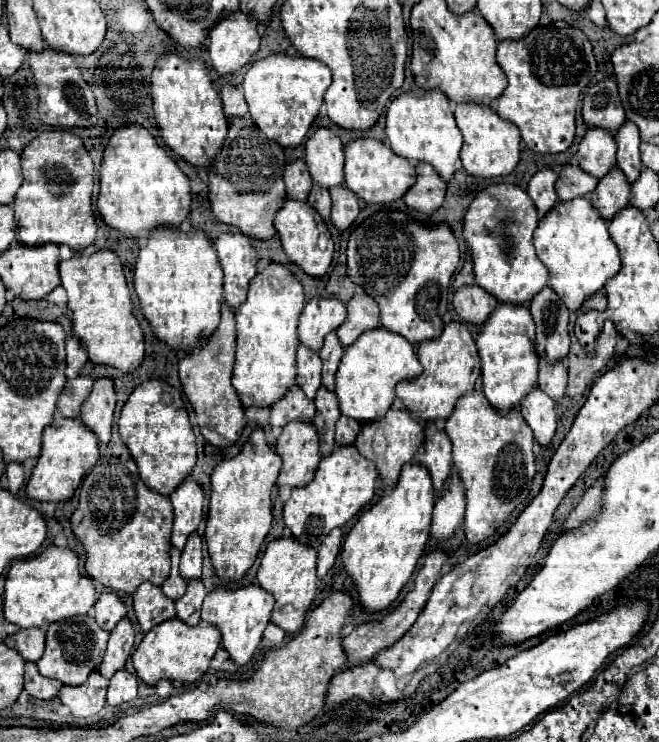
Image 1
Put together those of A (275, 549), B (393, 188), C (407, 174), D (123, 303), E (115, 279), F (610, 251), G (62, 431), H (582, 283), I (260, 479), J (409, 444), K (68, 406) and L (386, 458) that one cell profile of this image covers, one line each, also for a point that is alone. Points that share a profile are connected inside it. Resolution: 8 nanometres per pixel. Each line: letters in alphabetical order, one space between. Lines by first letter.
A
B C
D E
F H
G
I
J L
K

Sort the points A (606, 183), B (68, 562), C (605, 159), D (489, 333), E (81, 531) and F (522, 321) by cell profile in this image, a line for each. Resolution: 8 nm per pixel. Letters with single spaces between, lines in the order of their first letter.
A
B
C
D F
E

